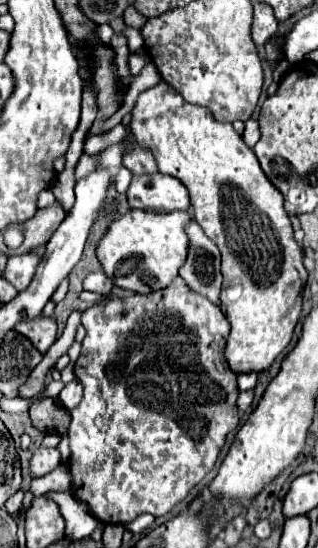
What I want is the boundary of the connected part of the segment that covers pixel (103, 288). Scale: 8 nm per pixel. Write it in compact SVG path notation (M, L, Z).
M94 271L84 279L84 289L100 293L100 295L108 295L112 291L112 287L114 287L114 283L110 277L106 277L104 271Z

